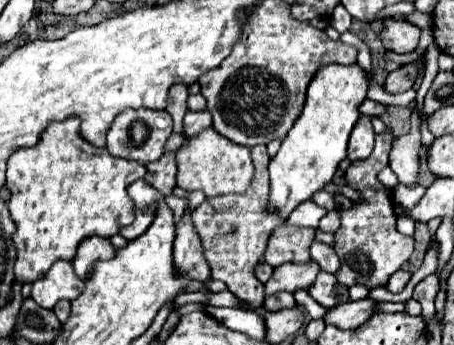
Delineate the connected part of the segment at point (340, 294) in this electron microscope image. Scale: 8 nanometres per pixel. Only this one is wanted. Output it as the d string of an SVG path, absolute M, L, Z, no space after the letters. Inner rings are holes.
M321 271L317 275L317 281L315 285L311 287L309 295L323 307L331 309L331 307L337 307L341 303L347 303L349 301L349 289L339 285L339 281L335 279L335 275L331 273L325 273Z

